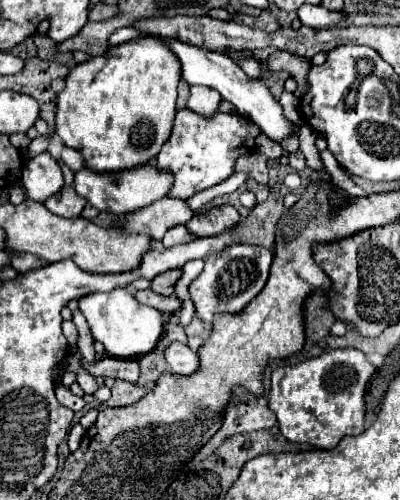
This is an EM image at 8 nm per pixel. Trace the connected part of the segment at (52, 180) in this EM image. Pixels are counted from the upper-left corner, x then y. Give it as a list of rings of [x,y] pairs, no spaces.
[[[44,151],[22,167],[22,181],[24,189],[34,201],[44,201],[62,189],[64,175],[60,163],[48,151]]]

